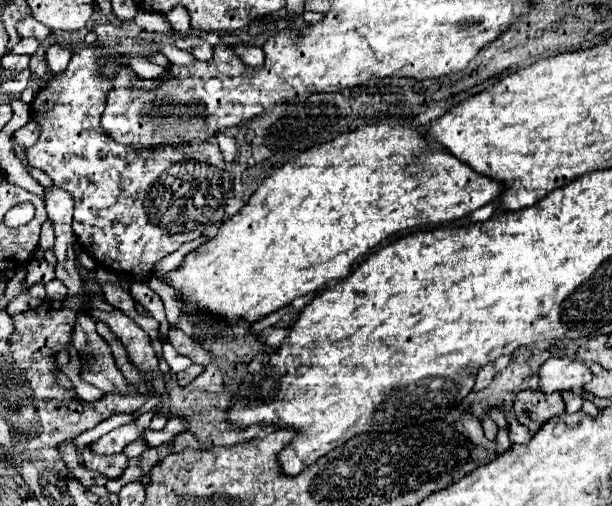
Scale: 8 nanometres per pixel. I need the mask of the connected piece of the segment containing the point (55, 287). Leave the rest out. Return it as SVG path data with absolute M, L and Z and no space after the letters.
M56 278L45 284L46 297L51 300L62 300L67 296L67 288Z

